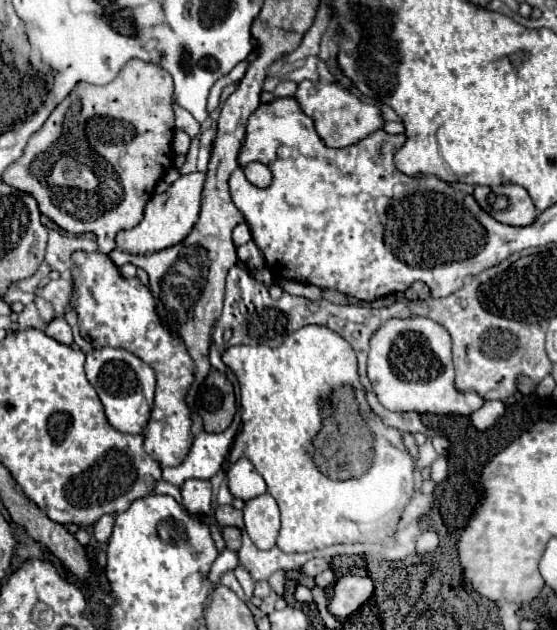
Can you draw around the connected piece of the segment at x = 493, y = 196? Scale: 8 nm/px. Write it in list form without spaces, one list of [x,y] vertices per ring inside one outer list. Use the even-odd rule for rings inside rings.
[[[519,185],[475,187],[473,195],[483,211],[487,211],[505,225],[525,227],[537,219],[537,209],[533,205],[533,199]]]

